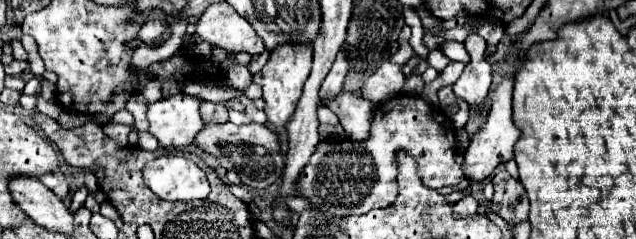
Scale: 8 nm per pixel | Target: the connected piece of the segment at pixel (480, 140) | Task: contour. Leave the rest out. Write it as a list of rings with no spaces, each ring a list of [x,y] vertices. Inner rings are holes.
[[[513,78],[509,80],[503,80],[495,92],[491,94],[491,108],[489,108],[489,114],[481,126],[481,130],[473,136],[469,148],[465,150],[465,160],[461,164],[463,168],[463,174],[467,180],[473,180],[473,182],[483,182],[487,180],[503,162],[509,162],[513,158],[513,146],[515,142],[519,140],[521,132],[515,128],[513,120],[511,120],[511,90],[513,90]]]

